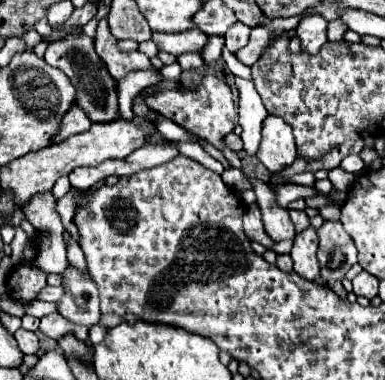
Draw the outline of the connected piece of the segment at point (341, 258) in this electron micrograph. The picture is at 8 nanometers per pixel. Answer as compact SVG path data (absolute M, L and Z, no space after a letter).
M325 222L319 230L319 252L321 278L331 284L343 280L347 270L357 262L357 248L351 236L347 236L341 222Z

